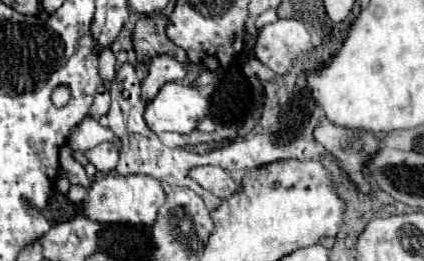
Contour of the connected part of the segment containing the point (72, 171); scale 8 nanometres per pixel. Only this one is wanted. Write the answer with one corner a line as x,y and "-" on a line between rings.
64,146
59,152
60,167
66,172
66,177
73,185
80,185
86,189
90,187
90,178
86,175
84,167
74,159
74,151

